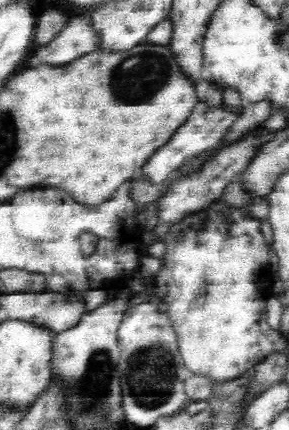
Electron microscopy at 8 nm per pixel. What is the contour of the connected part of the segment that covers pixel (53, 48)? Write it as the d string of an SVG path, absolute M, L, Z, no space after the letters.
M74 18L44 45L34 52L33 65L48 65L48 67L61 67L74 62L77 58L94 51L96 39L94 31L90 29L88 20Z

